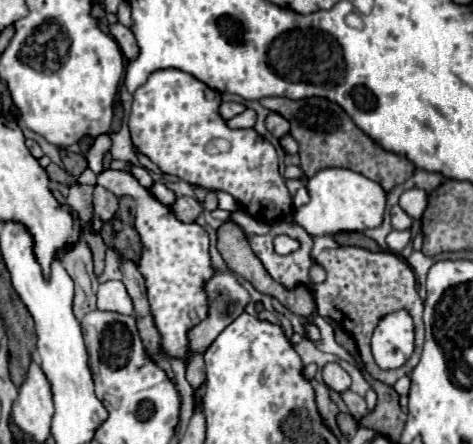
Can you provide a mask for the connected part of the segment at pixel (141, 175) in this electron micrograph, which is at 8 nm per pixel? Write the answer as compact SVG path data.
M126 164L126 166L130 168L130 172L134 174L134 178L136 178L144 188L150 188L150 186L152 186L152 176L150 176L150 172L148 172L146 168L136 166L136 164Z

